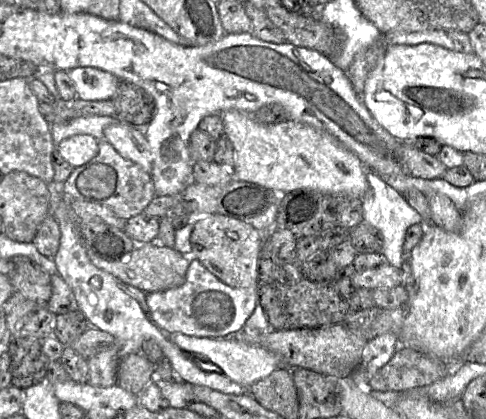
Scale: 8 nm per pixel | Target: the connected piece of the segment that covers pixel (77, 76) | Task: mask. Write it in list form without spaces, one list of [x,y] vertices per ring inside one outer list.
[[[77,67],[68,74],[81,100],[111,100],[120,83],[113,74],[94,67]]]

